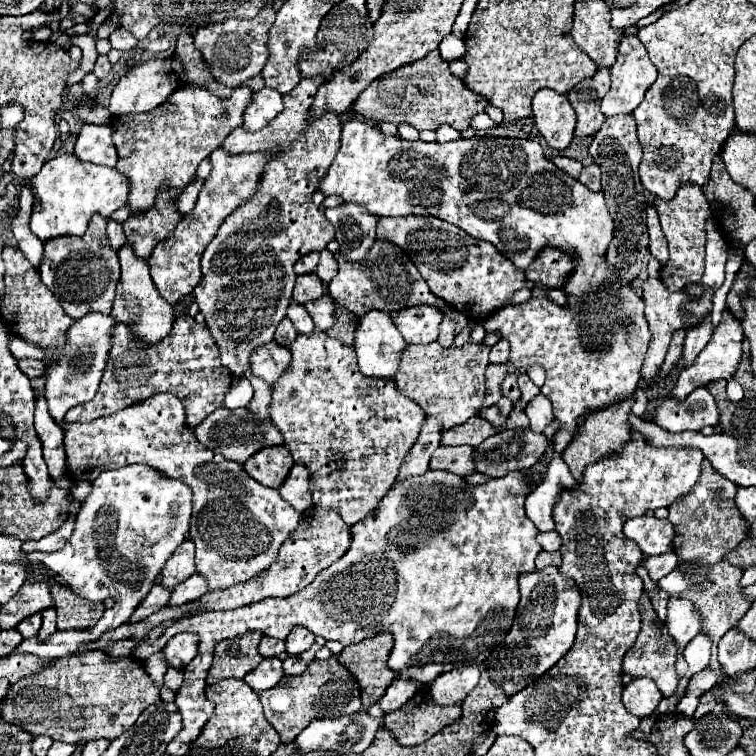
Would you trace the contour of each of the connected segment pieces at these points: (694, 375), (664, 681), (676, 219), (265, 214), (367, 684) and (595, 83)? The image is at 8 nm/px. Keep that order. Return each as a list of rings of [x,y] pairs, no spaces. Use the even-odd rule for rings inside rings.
[[[725,308],[719,326],[717,326],[715,332],[713,332],[711,342],[701,350],[701,354],[697,356],[697,360],[695,360],[689,368],[683,368],[683,370],[681,370],[677,384],[675,384],[673,390],[669,392],[669,398],[673,398],[675,402],[677,402],[677,400],[683,402],[695,388],[707,386],[709,382],[715,382],[715,380],[729,380],[729,378],[733,378],[733,374],[737,372],[737,366],[739,366],[739,362],[741,362],[741,356],[743,356],[743,350],[741,350],[743,338],[745,338],[745,334],[743,334],[741,322]]]
[[[643,594],[641,600],[639,600],[639,612],[641,612],[641,632],[639,632],[639,638],[633,644],[633,648],[625,654],[623,672],[631,674],[633,678],[641,678],[641,676],[651,678],[659,686],[659,690],[663,692],[663,696],[669,698],[669,696],[673,696],[677,692],[677,686],[679,686],[679,676],[675,672],[677,644],[669,636],[669,632],[665,628],[665,622],[661,622],[657,618],[657,614],[655,614],[655,610],[653,610],[651,600],[649,600],[647,594]]]
[[[683,184],[669,202],[655,198],[655,206],[657,206],[659,218],[661,218],[663,234],[669,242],[669,260],[661,268],[661,280],[669,292],[677,292],[677,290],[683,290],[691,282],[699,282],[703,276],[705,222],[711,216],[711,208],[709,208],[709,202],[703,194],[703,188],[695,186],[695,184]]]
[[[301,80],[297,88],[283,96],[283,110],[265,128],[257,132],[235,128],[221,146],[229,154],[257,152],[275,146],[283,148],[283,152],[267,164],[257,196],[253,196],[253,200],[245,204],[245,208],[233,212],[233,216],[229,216],[229,220],[221,224],[221,232],[217,232],[213,242],[205,248],[201,258],[203,276],[197,288],[193,290],[193,300],[199,304],[205,316],[205,324],[221,350],[221,362],[233,372],[233,376],[243,376],[249,370],[249,356],[253,348],[269,344],[273,340],[277,324],[285,318],[297,278],[293,272],[293,264],[309,252],[321,252],[335,238],[333,224],[323,216],[323,212],[319,210],[319,206],[313,204],[311,198],[319,190],[321,178],[325,178],[329,164],[335,160],[339,152],[341,122],[339,116],[333,112],[329,112],[329,116],[321,116],[321,120],[307,120],[317,88],[317,80]]]
[[[379,632],[361,644],[347,646],[339,654],[341,664],[353,672],[361,686],[361,700],[365,710],[377,702],[385,694],[387,686],[397,678],[397,672],[387,666],[393,644],[395,642],[391,632]]]
[[[599,68],[593,78],[587,78],[579,82],[569,94],[569,102],[577,112],[577,128],[575,136],[585,138],[593,136],[605,122],[605,116],[599,108],[603,96],[609,92],[611,86],[611,74],[609,68]]]

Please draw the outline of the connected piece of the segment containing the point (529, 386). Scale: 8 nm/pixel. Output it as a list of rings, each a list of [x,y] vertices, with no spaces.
[[[519,374],[519,390],[521,390],[521,398],[519,398],[519,402],[515,404],[515,408],[521,408],[521,410],[523,410],[537,394],[541,394],[541,388],[535,386],[527,374]]]

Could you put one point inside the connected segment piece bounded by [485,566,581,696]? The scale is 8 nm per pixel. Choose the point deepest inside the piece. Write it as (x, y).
(544, 629)

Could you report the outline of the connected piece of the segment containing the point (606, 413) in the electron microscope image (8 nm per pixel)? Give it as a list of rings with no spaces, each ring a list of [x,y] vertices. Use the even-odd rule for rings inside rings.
[[[627,398],[627,400],[623,400],[621,404],[613,404],[613,406],[605,408],[605,410],[599,410],[599,412],[591,414],[591,416],[577,428],[577,432],[575,432],[575,436],[573,436],[573,440],[571,440],[571,444],[569,444],[569,446],[565,448],[565,452],[563,452],[563,460],[565,460],[565,464],[569,466],[569,470],[571,470],[571,474],[573,474],[573,478],[575,478],[577,482],[581,480],[585,466],[589,466],[589,464],[593,464],[593,462],[605,458],[605,456],[609,456],[609,454],[613,454],[613,452],[621,452],[623,444],[625,444],[625,442],[629,440],[629,436],[631,436],[631,426],[629,426],[627,416],[629,416],[629,410],[631,410],[633,404],[635,404],[635,398]]]

